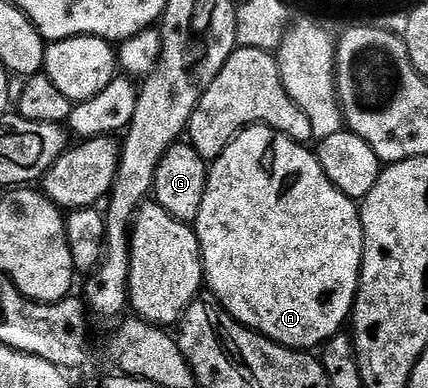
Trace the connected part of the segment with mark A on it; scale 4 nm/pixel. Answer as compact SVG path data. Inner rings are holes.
M254 124L251 128L245 128L237 138L230 143L224 150L224 154L220 154L209 165L208 175L206 178L206 193L202 199L200 206L200 214L196 221L196 231L198 234L198 245L202 251L202 270L204 273L205 283L208 288L211 288L213 299L221 304L226 312L233 320L238 320L251 332L258 332L261 336L265 336L267 340L275 340L278 344L282 344L285 348L292 348L295 350L314 350L314 347L325 345L326 341L331 340L333 336L339 335L343 331L342 328L347 327L348 321L351 319L354 311L354 299L358 296L358 280L362 277L362 251L364 250L364 234L362 233L362 214L359 205L355 201L348 199L344 193L341 192L334 183L328 178L328 174L324 174L324 170L320 166L317 155L307 145L298 144L295 140L289 140L283 132L277 132L275 128L269 128L267 124Z

